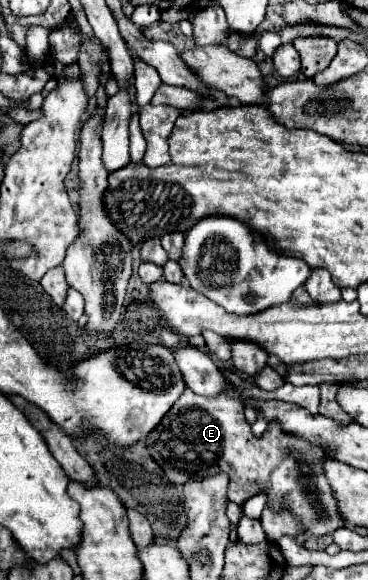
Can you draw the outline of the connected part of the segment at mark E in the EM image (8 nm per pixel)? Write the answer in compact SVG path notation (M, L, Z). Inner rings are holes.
M186 387L154 429L158 431L158 439L150 441L146 449L170 483L184 485L190 479L226 473L230 477L228 499L232 503L244 505L248 497L260 491L268 495L272 507L282 507L286 503L308 529L298 537L298 543L304 543L310 535L326 535L344 525L332 489L322 473L320 459L324 453L316 445L284 433L276 423L270 423L262 439L256 439L244 419L240 399L230 399L226 395L202 397Z

